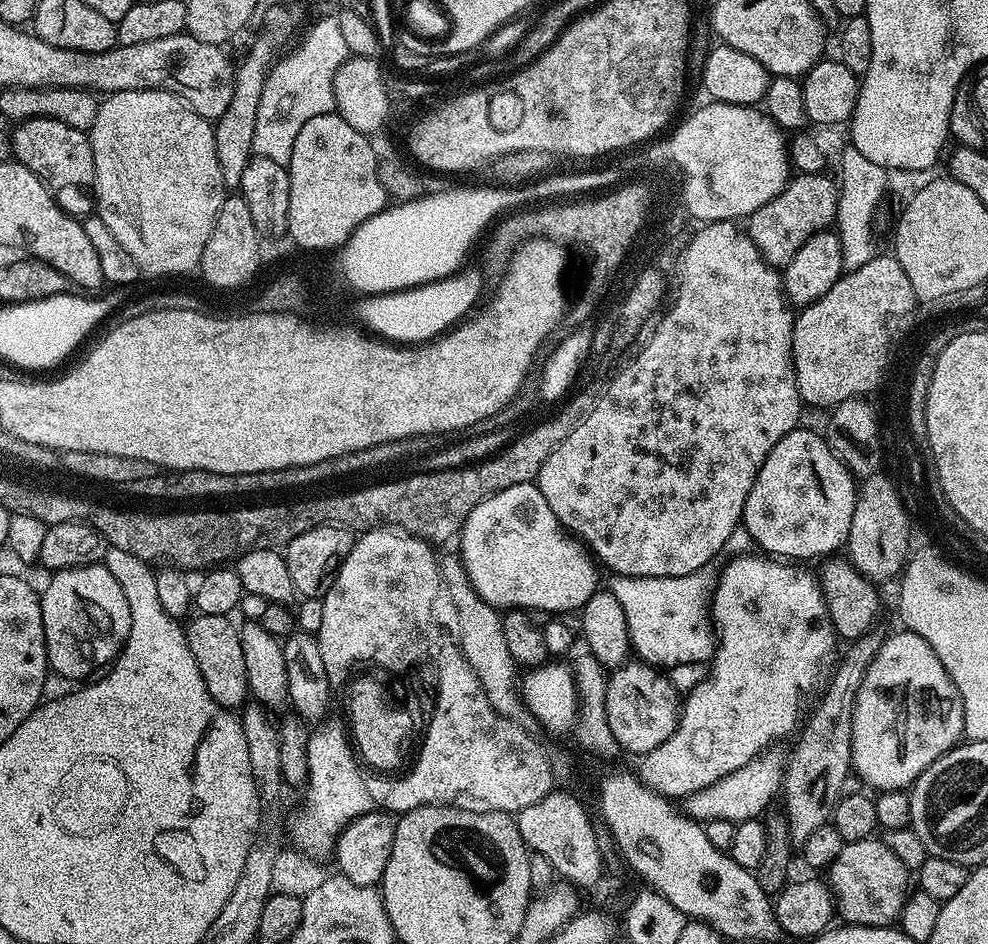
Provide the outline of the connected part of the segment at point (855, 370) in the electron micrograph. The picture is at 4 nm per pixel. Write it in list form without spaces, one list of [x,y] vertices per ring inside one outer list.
[[[877,254],[866,266],[858,270],[844,272],[822,298],[801,307],[792,325],[792,361],[796,371],[796,381],[800,399],[805,405],[817,404],[820,408],[831,410],[843,400],[850,400],[862,395],[864,388],[875,384],[880,376],[881,365],[885,362],[885,321],[888,316],[904,314],[905,309],[916,308],[918,301],[906,278],[906,270],[896,261],[895,255]]]

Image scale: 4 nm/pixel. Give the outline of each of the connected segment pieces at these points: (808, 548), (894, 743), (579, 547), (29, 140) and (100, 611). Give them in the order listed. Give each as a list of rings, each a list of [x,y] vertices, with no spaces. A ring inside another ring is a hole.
[[[798,426],[790,434],[786,434],[778,442],[778,446],[774,446],[774,450],[770,450],[770,454],[766,458],[766,462],[762,462],[762,470],[758,470],[758,478],[754,478],[750,494],[746,498],[746,506],[744,507],[744,519],[742,521],[743,529],[746,531],[747,537],[754,540],[758,547],[761,548],[761,553],[767,554],[772,558],[783,558],[788,562],[796,562],[792,560],[812,560],[815,556],[819,558],[837,553],[834,552],[838,548],[843,549],[848,542],[850,534],[850,518],[854,518],[854,506],[856,505],[856,493],[858,491],[857,481],[854,479],[847,466],[842,463],[840,457],[832,451],[828,445],[827,439],[823,435],[820,436],[816,432],[811,432],[805,426]]]
[[[899,630],[887,637],[865,670],[851,712],[851,767],[869,784],[869,789],[895,792],[907,789],[942,754],[946,754],[964,736],[962,698],[938,654],[934,654],[924,639],[907,630]]]
[[[535,483],[510,486],[510,490],[502,490],[494,494],[494,498],[486,498],[486,502],[478,502],[459,531],[459,540],[458,557],[472,588],[497,610],[537,608],[540,612],[552,612],[548,614],[575,613],[583,609],[584,603],[598,590],[599,584],[596,583],[600,576],[596,573],[597,561],[587,547],[558,522],[554,510],[550,510],[550,502],[542,498]]]
[[[45,116],[19,121],[13,128],[16,129],[10,132],[11,155],[45,184],[57,206],[69,216],[93,215],[96,175],[89,133],[79,132],[74,126],[66,126],[66,122]]]
[[[100,562],[51,573],[52,581],[42,588],[40,605],[48,667],[55,675],[57,672],[68,680],[83,681],[95,668],[111,665],[120,655],[130,634],[132,615],[125,585],[120,585],[116,576]]]

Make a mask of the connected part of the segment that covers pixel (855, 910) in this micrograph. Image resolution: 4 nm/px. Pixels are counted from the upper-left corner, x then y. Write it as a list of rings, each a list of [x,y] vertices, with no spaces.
[[[880,838],[845,844],[826,872],[839,919],[841,916],[845,925],[861,924],[867,928],[887,928],[899,921],[902,906],[910,895],[908,877],[908,868]]]

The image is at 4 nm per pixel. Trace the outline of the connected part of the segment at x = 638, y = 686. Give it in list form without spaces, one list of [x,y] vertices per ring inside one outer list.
[[[635,663],[624,664],[613,672],[611,670],[607,677],[605,716],[621,749],[625,753],[643,754],[662,746],[666,738],[676,733],[682,700],[675,686],[668,681],[667,675],[661,674],[651,664]]]

